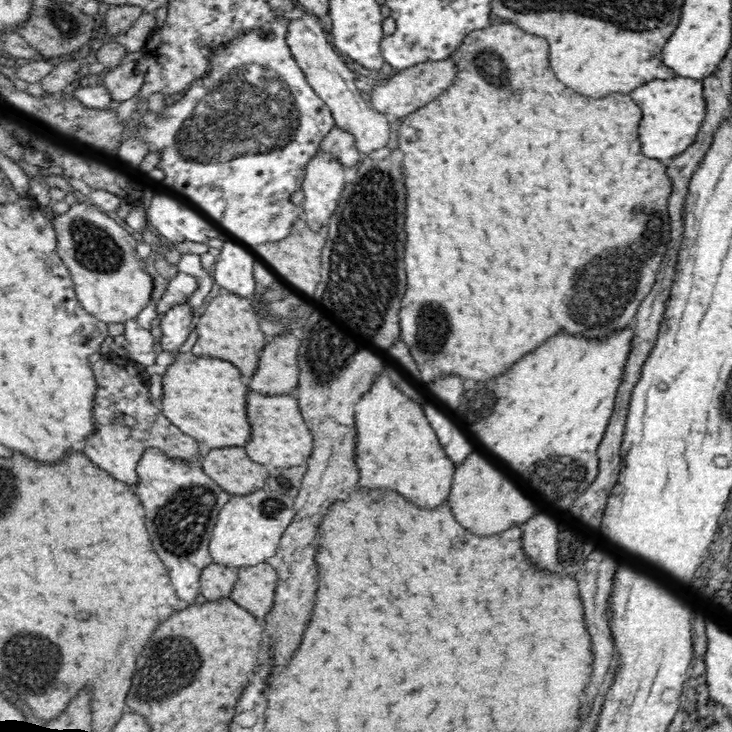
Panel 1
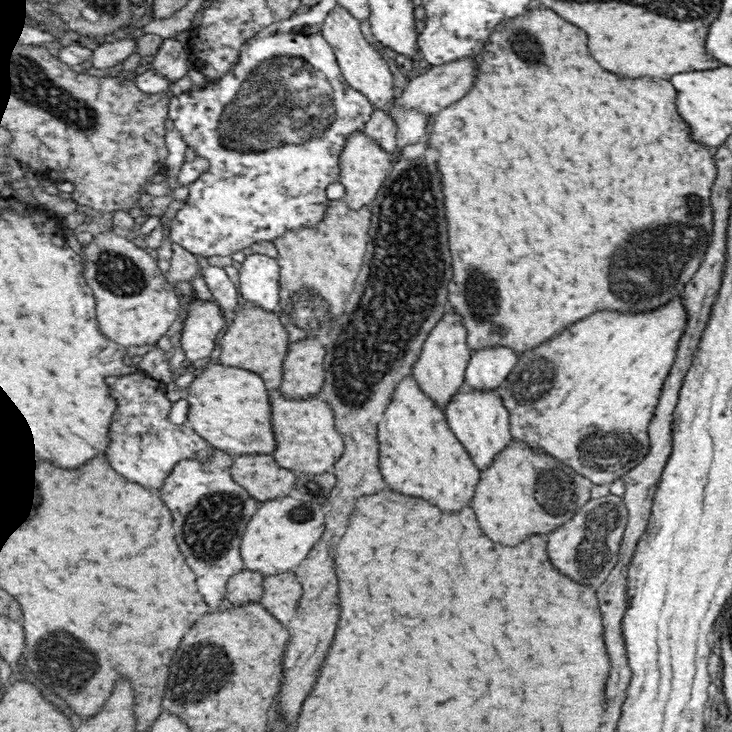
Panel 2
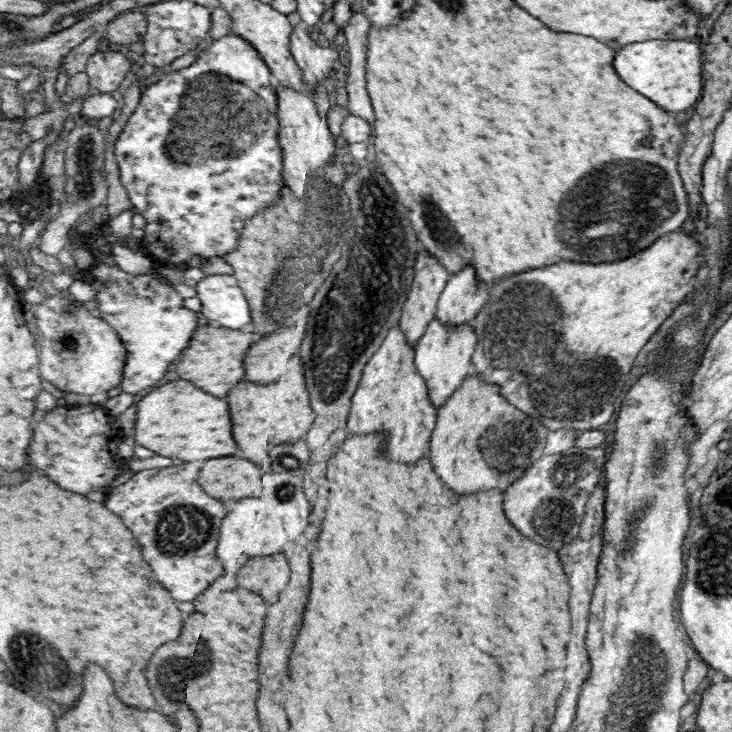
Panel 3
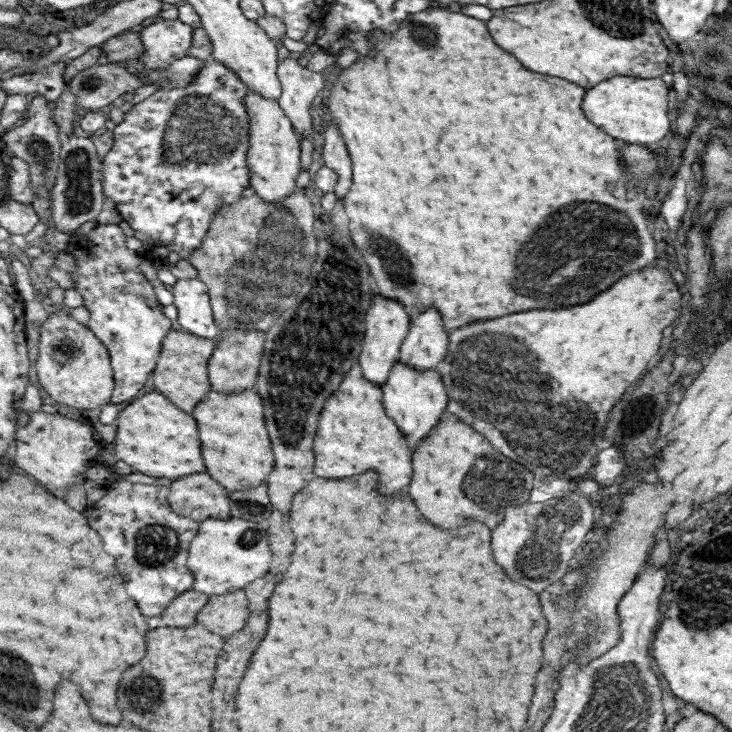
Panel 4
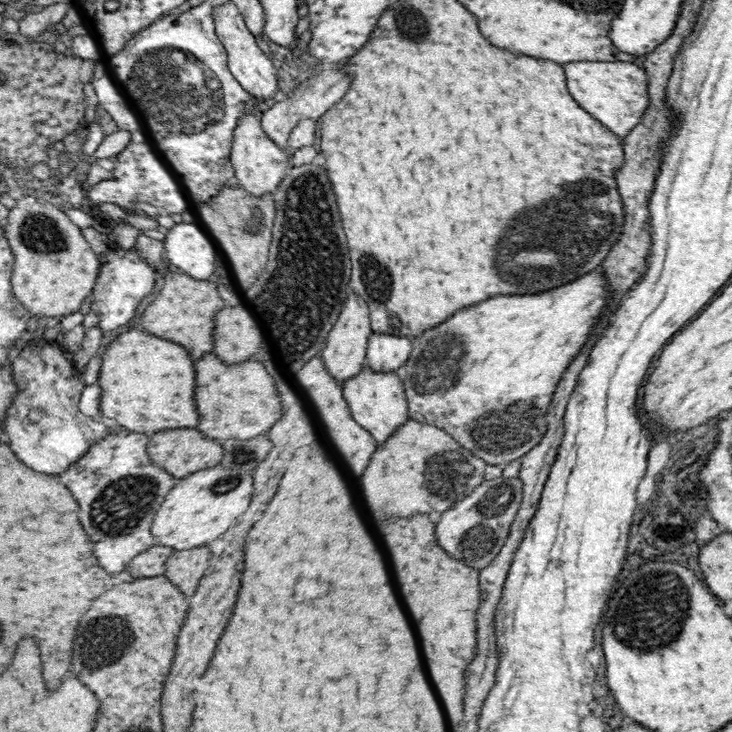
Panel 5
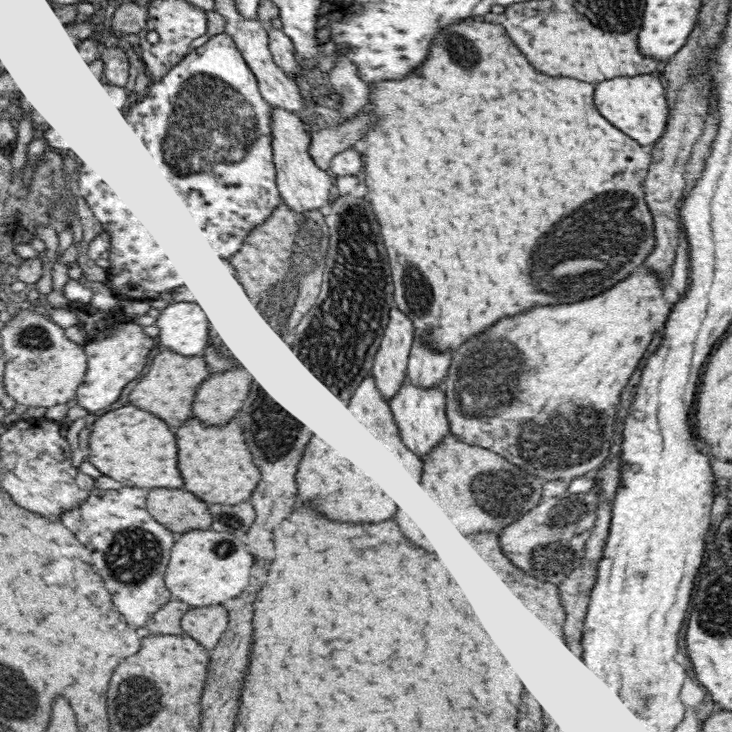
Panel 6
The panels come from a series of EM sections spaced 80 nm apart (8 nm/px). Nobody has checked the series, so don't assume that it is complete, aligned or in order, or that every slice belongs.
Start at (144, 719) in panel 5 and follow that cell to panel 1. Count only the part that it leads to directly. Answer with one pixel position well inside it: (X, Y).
(189, 683)

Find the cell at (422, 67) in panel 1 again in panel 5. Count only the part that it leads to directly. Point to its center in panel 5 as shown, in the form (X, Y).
(316, 95)

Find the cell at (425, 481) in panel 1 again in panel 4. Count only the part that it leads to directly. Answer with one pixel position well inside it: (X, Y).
(355, 436)

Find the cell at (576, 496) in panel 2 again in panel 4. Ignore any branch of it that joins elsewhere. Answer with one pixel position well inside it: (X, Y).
(457, 474)

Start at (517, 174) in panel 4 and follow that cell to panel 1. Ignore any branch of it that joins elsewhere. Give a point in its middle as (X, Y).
(528, 215)

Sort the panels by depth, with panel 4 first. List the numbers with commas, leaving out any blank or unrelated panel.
4, 3, 6, 5, 2, 1

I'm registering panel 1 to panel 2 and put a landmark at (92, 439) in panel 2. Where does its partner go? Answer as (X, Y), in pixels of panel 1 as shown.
(66, 423)

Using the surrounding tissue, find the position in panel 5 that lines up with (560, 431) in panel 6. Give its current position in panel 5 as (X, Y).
(508, 410)

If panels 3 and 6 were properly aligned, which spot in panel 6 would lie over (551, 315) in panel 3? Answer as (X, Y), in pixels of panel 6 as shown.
(520, 360)

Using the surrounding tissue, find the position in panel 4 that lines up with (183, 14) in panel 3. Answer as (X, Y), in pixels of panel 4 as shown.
(171, 32)

